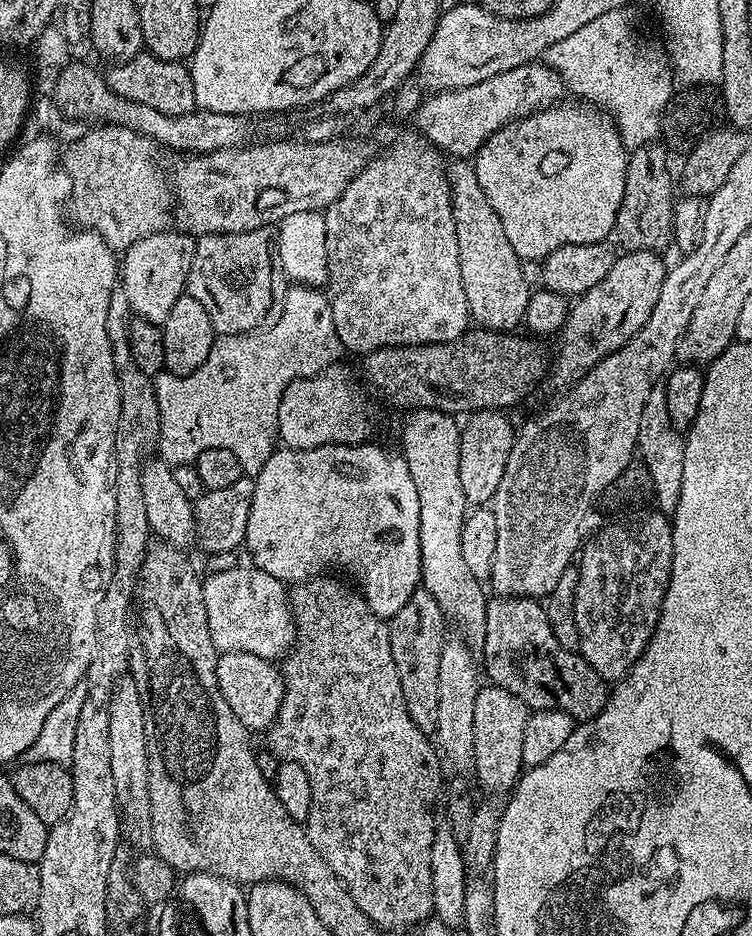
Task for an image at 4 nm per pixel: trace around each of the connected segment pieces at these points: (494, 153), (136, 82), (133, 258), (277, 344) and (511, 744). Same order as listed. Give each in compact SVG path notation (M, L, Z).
M561 102L553 107L543 108L541 112L534 112L531 116L524 117L523 120L515 120L513 124L507 124L505 128L495 132L474 157L478 183L482 186L482 191L486 193L486 198L490 198L490 206L494 206L498 218L502 218L502 230L506 230L506 238L510 238L510 246L514 246L514 254L518 254L524 262L543 261L544 257L567 244L593 244L599 240L608 240L616 227L618 206L622 202L622 194L626 186L626 166L629 153L620 140L615 121L608 112L584 102L568 103Z
M141 54L123 62L116 62L106 72L110 90L123 100L162 110L162 114L181 116L197 111L194 98L194 82L187 63L178 60L163 60L151 54Z
M184 230L155 232L130 246L122 256L122 286L133 313L139 319L163 325L174 302L185 295L197 237Z
M292 284L284 294L284 313L274 326L259 332L244 332L241 336L220 336L213 344L206 362L194 374L175 376L164 370L155 377L158 410L162 428L162 459L165 464L191 464L202 450L231 450L242 462L244 475L256 477L266 466L266 458L278 447L278 406L290 382L301 376L313 376L341 359L342 345L334 330L334 318L328 297L320 288Z
M484 686L481 687L478 698L474 700L474 758L472 759L474 773L476 772L476 780L485 788L485 793L488 794L500 794L496 792L504 792L503 794L511 793L512 789L516 787L517 780L520 779L522 773L525 771L525 764L522 762L522 738L526 734L526 722L530 715L530 709L520 701L517 696L510 694L506 690L495 686Z

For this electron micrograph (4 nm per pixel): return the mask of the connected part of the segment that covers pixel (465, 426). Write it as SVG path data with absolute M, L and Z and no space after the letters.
M481 408L465 419L468 421L463 421L460 429L458 478L462 478L462 494L468 499L469 505L487 505L498 490L498 482L502 482L510 450L516 441L514 424L512 428L511 422L504 416L507 415L495 408Z

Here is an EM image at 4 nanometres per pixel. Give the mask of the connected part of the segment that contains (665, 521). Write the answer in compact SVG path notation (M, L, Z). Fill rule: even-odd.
M655 507L653 512L640 512L624 524L610 528L605 523L592 541L583 545L578 556L578 586L574 590L574 622L578 622L579 653L593 670L609 682L624 677L637 658L646 650L662 610L668 579L672 573L672 522Z

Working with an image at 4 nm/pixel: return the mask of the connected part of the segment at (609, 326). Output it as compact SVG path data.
M650 250L625 251L617 255L610 274L606 274L598 286L590 286L590 290L575 297L566 322L558 333L560 349L554 352L550 364L550 381L554 387L564 390L575 384L595 364L626 346L626 342L646 326L646 318L650 318L654 306L658 306L658 294L662 294L666 271L662 257L660 252Z

